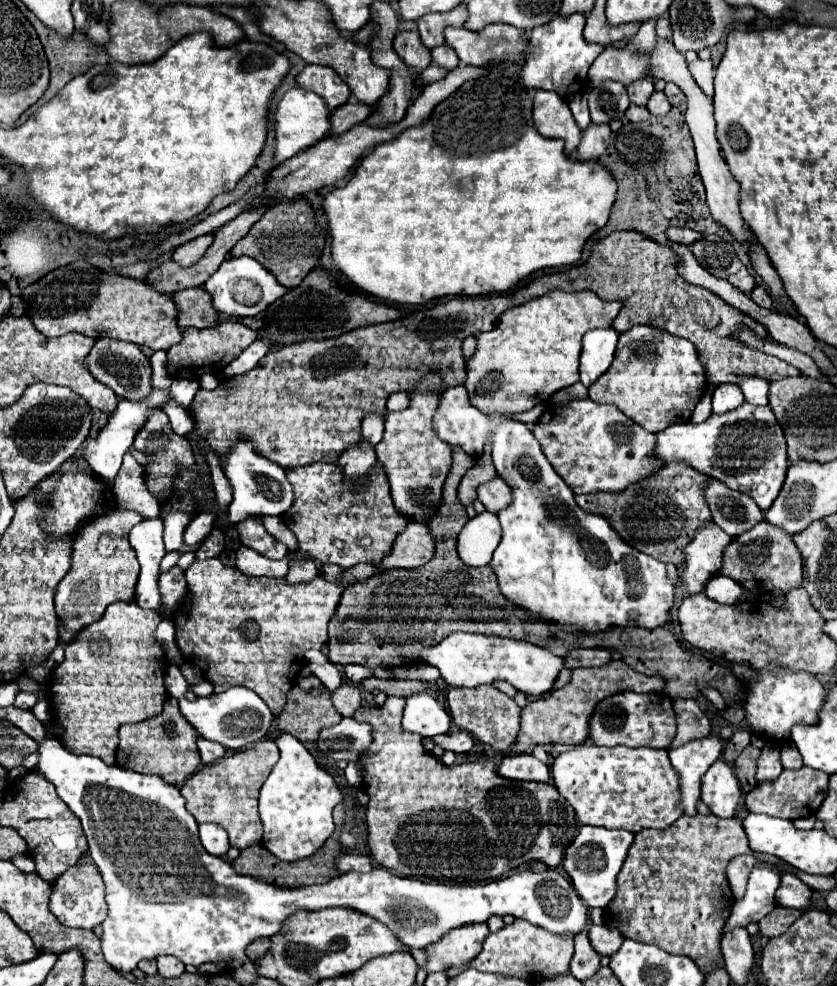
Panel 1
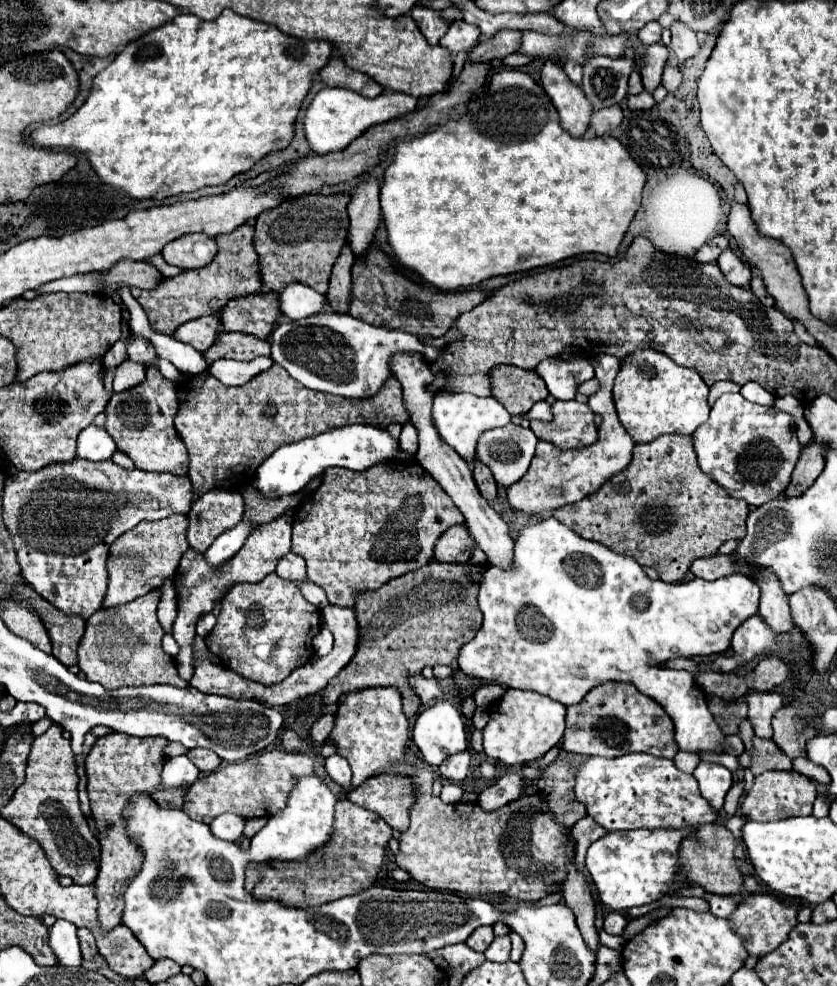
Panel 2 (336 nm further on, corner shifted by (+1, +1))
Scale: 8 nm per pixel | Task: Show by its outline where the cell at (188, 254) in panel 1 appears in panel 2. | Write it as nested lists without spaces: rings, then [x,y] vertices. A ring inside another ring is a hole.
[[[199,233],[179,237],[171,243],[167,243],[167,247],[163,247],[163,251],[161,251],[163,259],[169,265],[175,265],[183,271],[199,269],[199,267],[211,263],[215,253],[217,253],[217,243],[211,237],[199,235]]]

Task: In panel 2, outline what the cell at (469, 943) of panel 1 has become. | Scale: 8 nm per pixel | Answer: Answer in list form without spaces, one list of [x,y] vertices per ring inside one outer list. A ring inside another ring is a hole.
[[[479,927],[475,933],[471,933],[471,937],[467,939],[467,945],[475,951],[485,951],[491,941],[493,941],[493,927]]]

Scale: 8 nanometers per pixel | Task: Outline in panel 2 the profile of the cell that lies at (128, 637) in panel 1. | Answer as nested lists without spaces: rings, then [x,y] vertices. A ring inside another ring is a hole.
[[[153,589],[135,601],[119,607],[103,607],[87,621],[85,635],[79,645],[79,669],[89,681],[101,683],[105,689],[119,689],[129,685],[157,685],[167,683],[175,687],[189,687],[177,673],[175,659],[161,647],[163,629],[157,621],[157,603],[161,591]]]

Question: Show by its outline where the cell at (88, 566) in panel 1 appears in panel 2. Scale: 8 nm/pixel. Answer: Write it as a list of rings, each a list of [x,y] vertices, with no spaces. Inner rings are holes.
[[[173,515],[161,521],[141,521],[131,531],[123,533],[113,545],[107,559],[109,589],[103,599],[103,607],[129,603],[147,591],[163,585],[171,579],[179,567],[181,555],[189,549],[187,543],[187,515]]]

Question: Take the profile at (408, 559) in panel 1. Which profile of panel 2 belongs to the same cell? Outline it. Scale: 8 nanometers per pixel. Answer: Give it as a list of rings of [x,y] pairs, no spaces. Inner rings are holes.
[[[455,525],[435,545],[435,561],[445,563],[469,563],[473,555],[473,537],[465,525]]]

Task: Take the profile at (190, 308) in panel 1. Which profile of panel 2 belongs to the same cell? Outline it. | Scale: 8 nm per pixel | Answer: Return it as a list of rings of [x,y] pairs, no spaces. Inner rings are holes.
[[[267,291],[233,299],[219,315],[225,331],[267,339],[283,313],[279,309],[279,293],[275,295],[273,291]]]

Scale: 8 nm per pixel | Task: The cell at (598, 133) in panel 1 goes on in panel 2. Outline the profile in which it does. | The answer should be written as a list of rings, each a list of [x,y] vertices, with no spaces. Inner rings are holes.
[[[613,105],[613,107],[605,107],[605,109],[599,109],[593,113],[591,117],[591,129],[595,131],[597,137],[603,137],[603,135],[609,135],[611,129],[615,129],[623,119],[623,111],[619,105]]]

